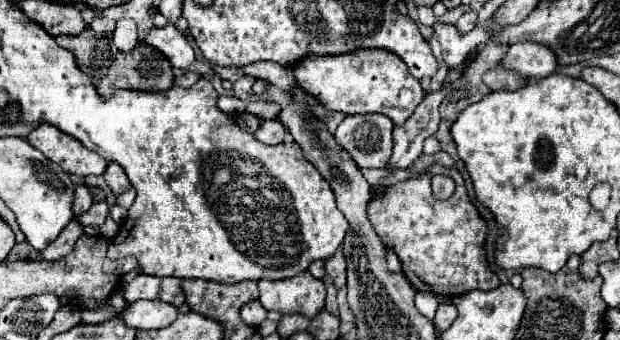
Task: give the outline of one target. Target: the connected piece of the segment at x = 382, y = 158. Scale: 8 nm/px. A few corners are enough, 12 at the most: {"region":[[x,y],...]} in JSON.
{"region":[[348,115],[334,137],[364,169],[386,167],[394,123]]}

